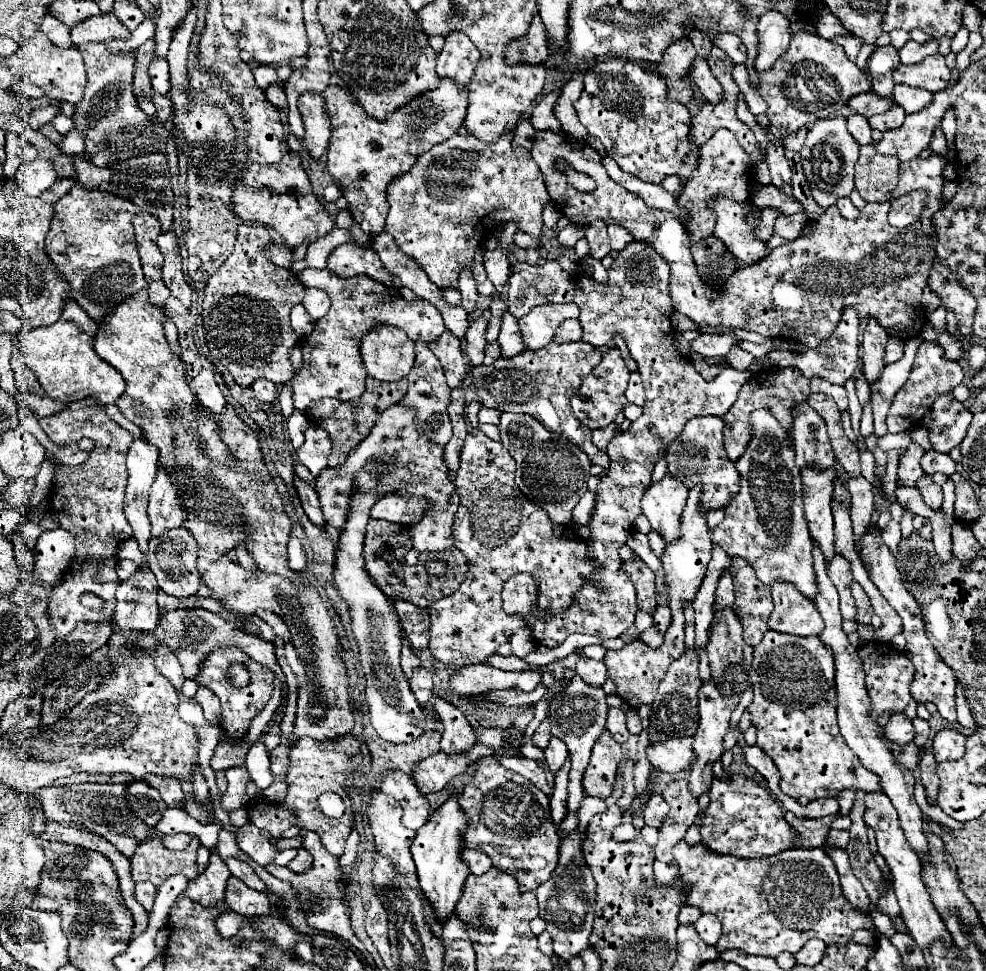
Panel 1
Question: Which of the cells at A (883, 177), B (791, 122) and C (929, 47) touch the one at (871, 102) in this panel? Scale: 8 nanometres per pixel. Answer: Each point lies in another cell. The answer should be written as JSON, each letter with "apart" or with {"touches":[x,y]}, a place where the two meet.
{"A":"apart","B":{"touches":[855,95]},"C":"apart"}

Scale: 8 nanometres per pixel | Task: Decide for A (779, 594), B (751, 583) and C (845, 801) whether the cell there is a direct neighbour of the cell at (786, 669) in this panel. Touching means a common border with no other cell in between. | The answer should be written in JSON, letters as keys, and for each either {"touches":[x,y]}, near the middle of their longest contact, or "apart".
{"A":{"touches":[792,634]},"B":{"touches":[761,639]},"C":{"touches":[845,790]}}

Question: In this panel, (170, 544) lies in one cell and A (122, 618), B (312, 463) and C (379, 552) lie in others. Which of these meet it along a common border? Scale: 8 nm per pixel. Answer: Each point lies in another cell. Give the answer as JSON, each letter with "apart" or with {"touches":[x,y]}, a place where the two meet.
{"A":{"touches":[154,577]},"B":"apart","C":"apart"}

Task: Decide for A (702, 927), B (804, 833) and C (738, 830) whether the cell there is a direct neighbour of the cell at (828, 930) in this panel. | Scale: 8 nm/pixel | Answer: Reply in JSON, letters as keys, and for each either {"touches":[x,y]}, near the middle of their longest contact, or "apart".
{"A":{"touches":[720,923]},"B":{"touches":[810,847]},"C":{"touches":[742,856]}}

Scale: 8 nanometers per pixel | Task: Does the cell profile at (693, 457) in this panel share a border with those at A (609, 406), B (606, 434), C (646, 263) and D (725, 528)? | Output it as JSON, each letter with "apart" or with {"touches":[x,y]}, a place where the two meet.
{"A":"apart","B":"apart","C":{"touches":[684,426]},"D":{"touches":[738,484]}}

